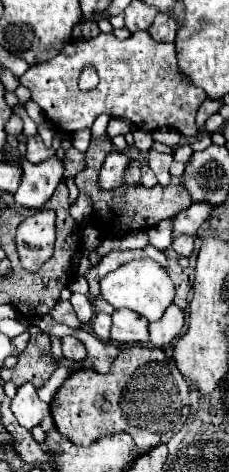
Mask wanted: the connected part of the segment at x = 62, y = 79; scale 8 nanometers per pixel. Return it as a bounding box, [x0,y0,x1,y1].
[21,32,207,138]

